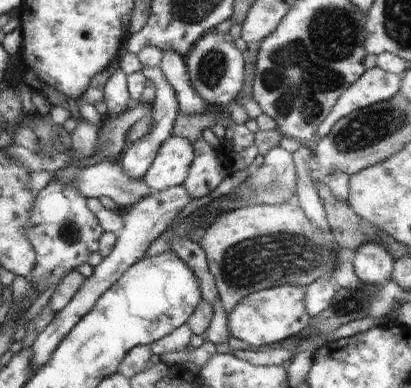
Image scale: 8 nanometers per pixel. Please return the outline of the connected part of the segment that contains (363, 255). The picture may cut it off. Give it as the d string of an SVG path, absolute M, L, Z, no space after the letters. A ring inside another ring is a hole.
M366 243L356 249L353 267L362 283L380 287L391 279L395 260L384 245Z

